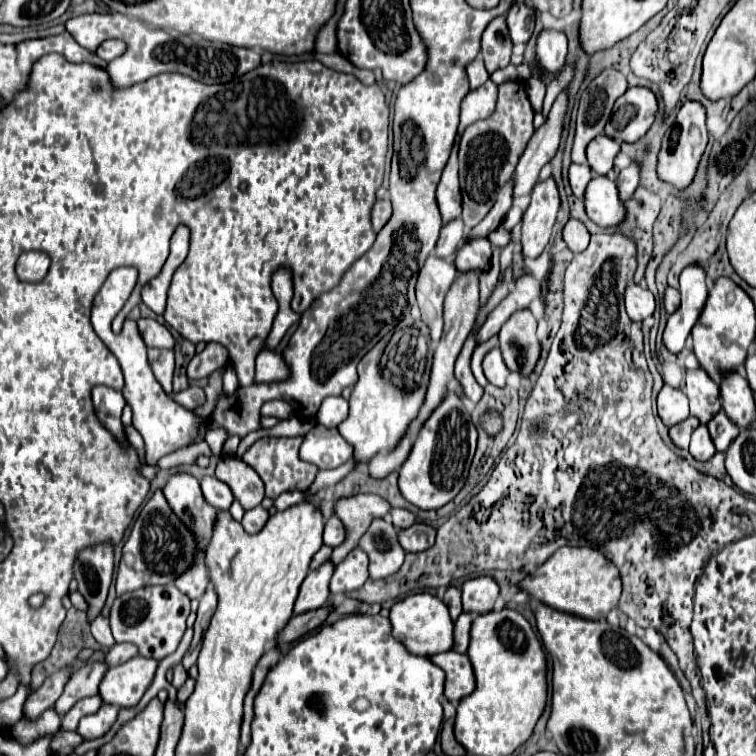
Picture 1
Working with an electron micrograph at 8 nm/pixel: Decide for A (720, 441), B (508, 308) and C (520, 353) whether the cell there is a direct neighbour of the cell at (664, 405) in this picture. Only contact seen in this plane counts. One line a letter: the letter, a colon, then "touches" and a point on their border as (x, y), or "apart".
A: apart
B: apart
C: apart

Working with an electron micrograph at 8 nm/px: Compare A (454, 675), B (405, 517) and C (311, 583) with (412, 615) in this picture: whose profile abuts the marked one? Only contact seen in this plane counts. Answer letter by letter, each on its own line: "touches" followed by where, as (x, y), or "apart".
A: touches (439, 652)
B: apart
C: apart

